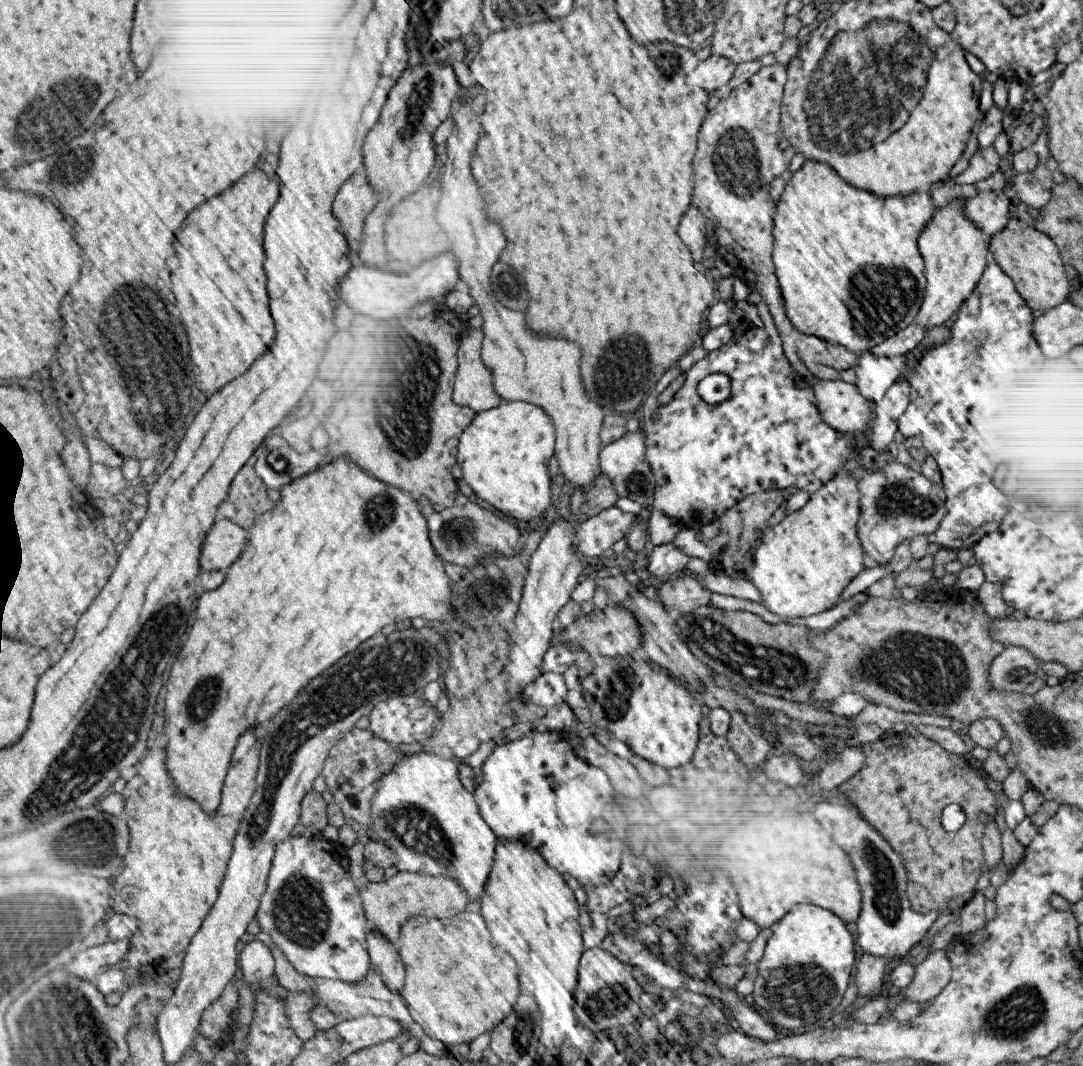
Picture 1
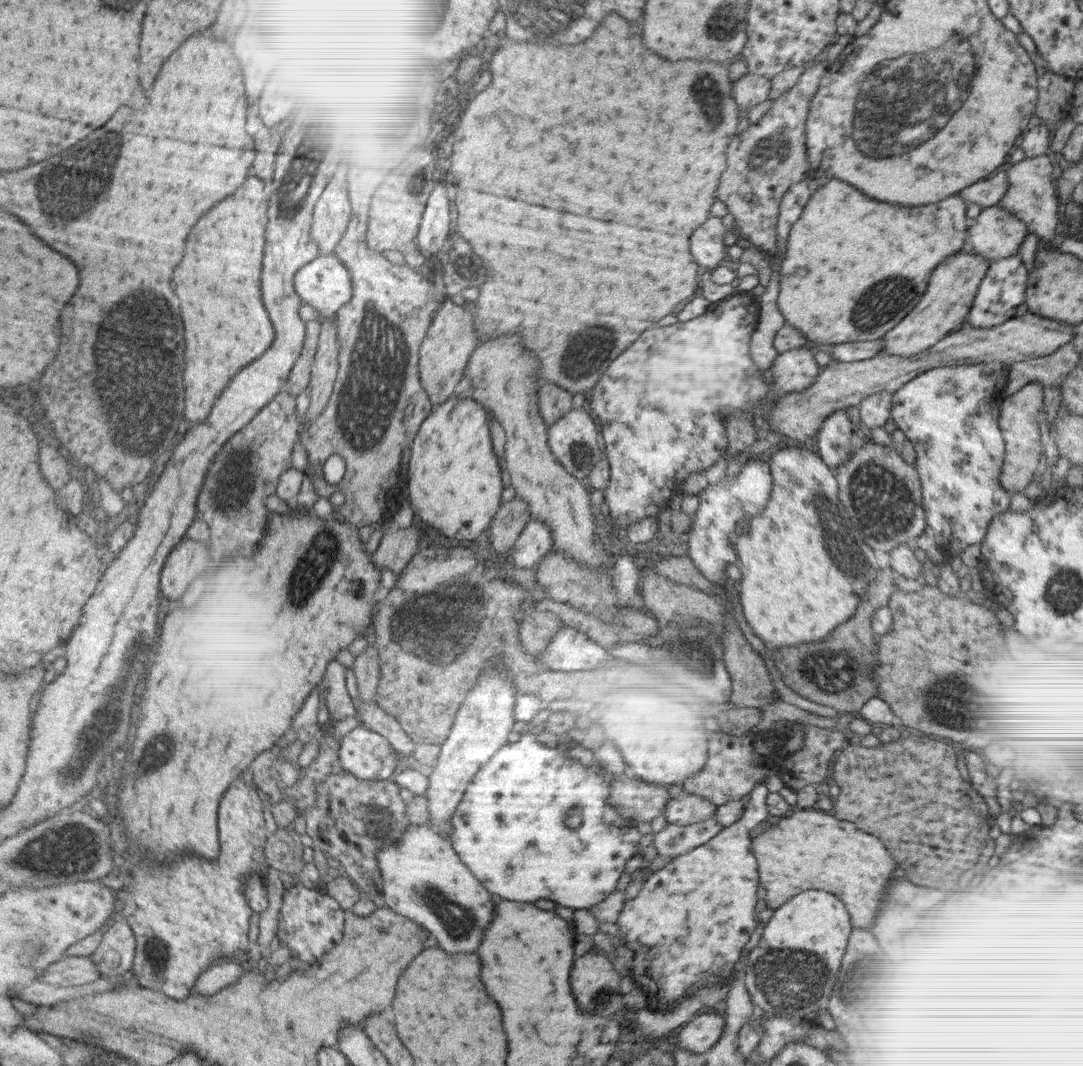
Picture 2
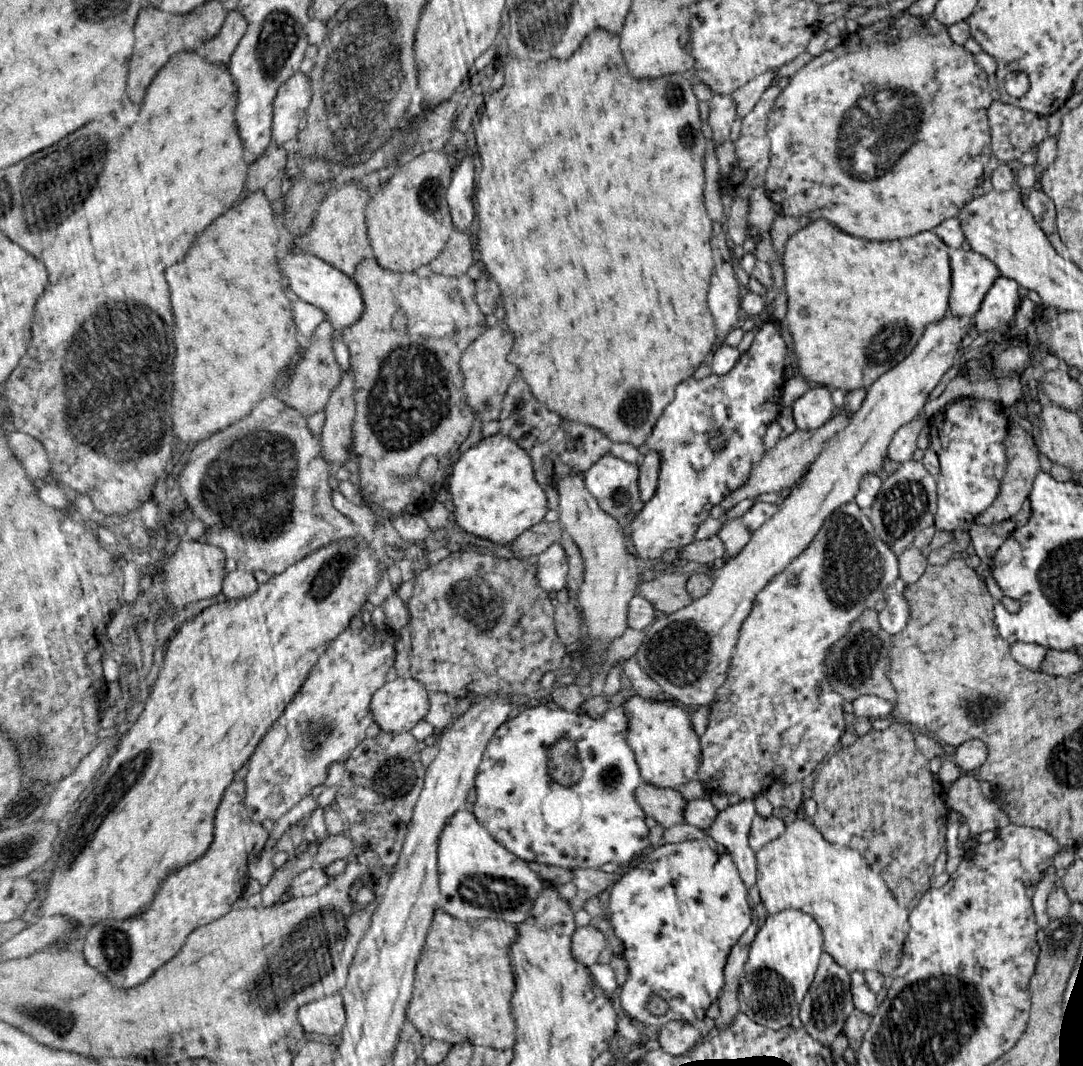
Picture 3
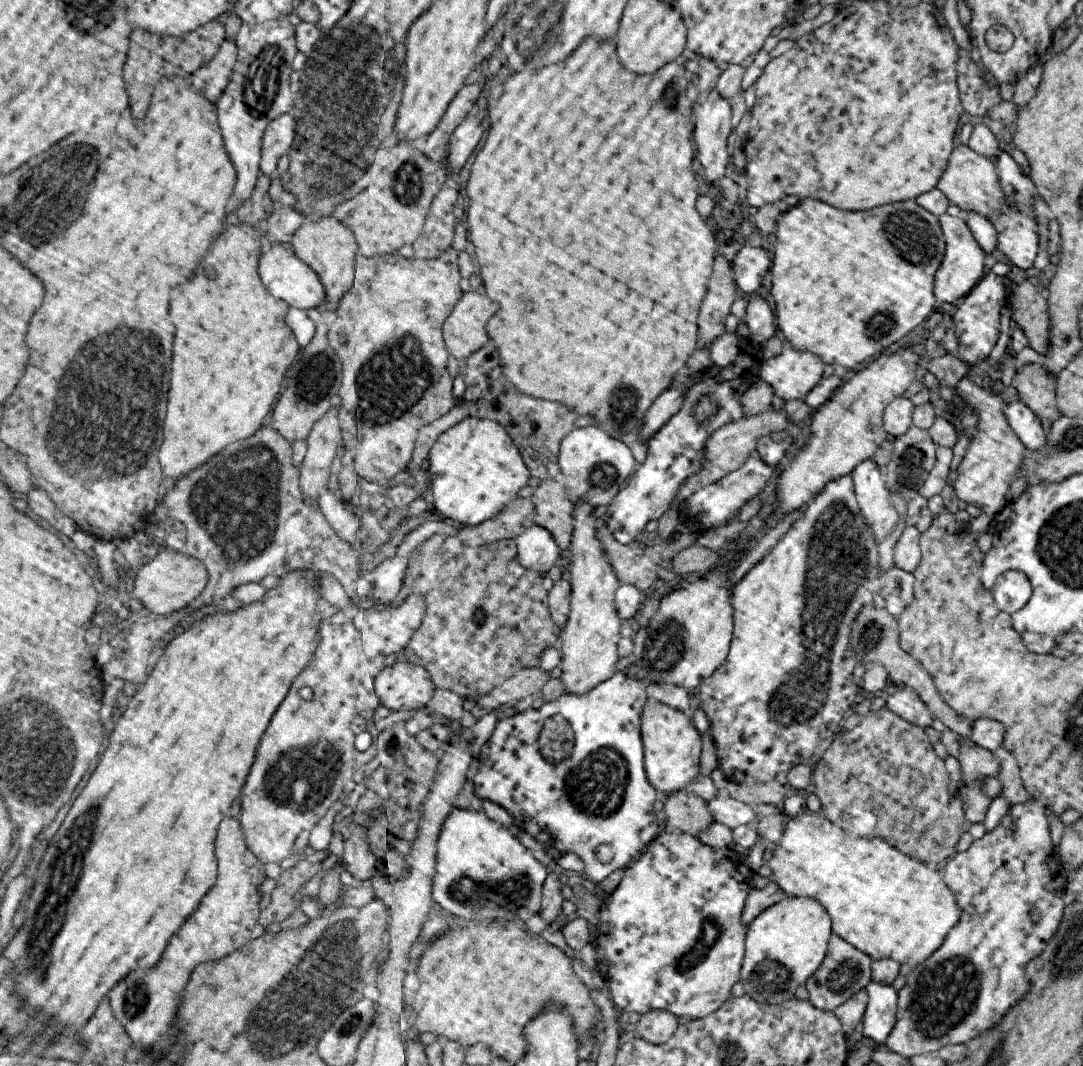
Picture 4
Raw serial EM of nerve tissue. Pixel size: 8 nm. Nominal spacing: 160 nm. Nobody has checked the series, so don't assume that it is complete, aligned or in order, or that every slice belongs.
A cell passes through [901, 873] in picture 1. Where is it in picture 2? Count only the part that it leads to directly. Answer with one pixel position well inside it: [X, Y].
[903, 905]

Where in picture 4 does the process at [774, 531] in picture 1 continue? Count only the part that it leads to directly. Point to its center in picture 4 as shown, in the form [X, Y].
[786, 683]

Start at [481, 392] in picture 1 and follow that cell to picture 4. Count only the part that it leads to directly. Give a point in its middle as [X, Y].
[467, 331]

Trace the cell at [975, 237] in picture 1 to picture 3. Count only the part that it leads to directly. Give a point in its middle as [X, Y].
[688, 652]

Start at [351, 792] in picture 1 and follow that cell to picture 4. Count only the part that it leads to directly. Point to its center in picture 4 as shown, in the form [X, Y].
[396, 808]

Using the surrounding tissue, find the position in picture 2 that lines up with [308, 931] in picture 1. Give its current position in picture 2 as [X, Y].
[305, 960]

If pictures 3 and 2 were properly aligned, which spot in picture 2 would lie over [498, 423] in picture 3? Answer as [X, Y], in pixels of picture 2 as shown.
[447, 400]

